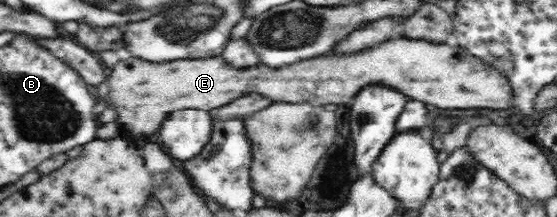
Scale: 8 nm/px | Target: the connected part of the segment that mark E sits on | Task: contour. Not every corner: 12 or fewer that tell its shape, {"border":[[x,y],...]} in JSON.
{"border":[[389,40],[347,58],[235,72],[219,58],[111,68],[135,136],[245,92],[343,104],[381,80],[437,108],[511,105],[463,47]]}

